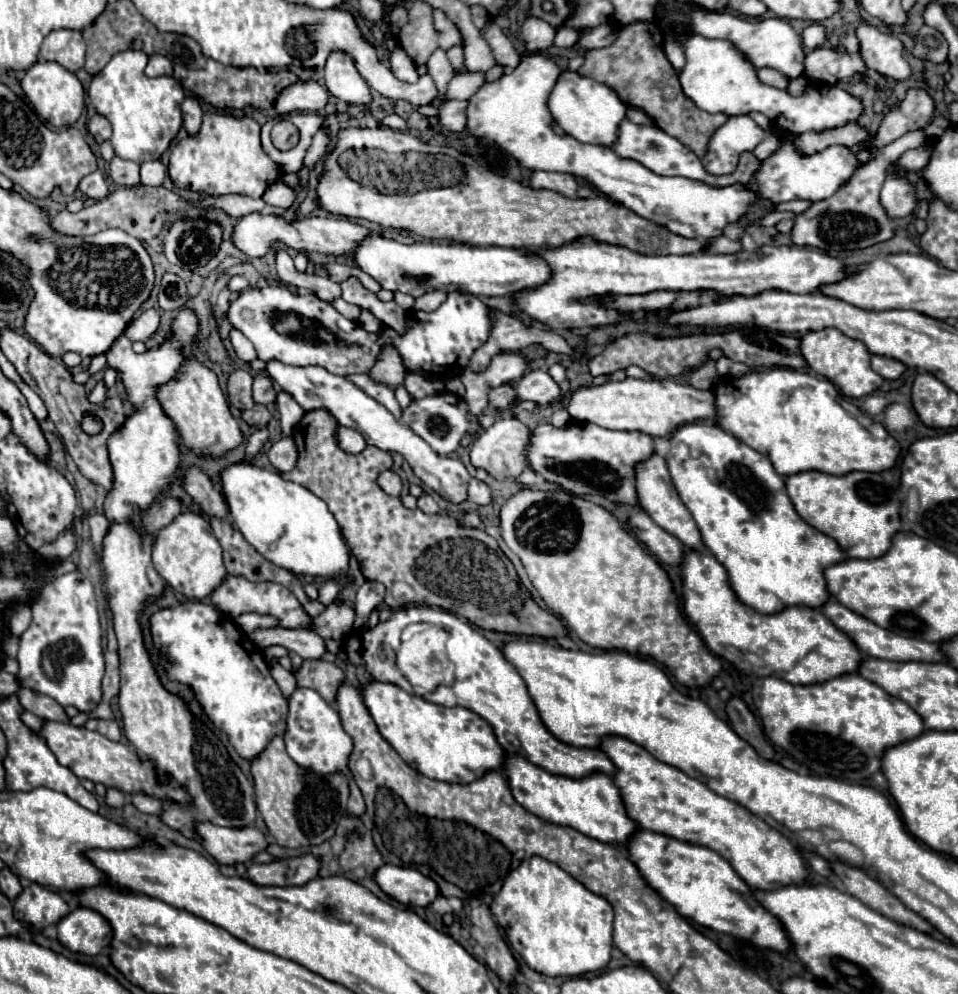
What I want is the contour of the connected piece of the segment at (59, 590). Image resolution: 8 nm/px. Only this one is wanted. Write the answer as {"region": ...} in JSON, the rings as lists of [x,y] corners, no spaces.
{"region":[[[69,572],[67,576],[59,576],[55,582],[49,582],[47,586],[43,586],[39,590],[39,596],[37,600],[31,604],[31,612],[33,612],[33,620],[31,620],[31,626],[21,634],[21,646],[19,646],[19,656],[17,656],[17,662],[19,662],[19,674],[17,674],[17,680],[23,688],[29,688],[29,690],[35,690],[35,692],[41,692],[41,694],[47,694],[51,698],[55,698],[61,706],[75,706],[77,710],[81,712],[91,712],[99,702],[101,702],[101,678],[103,678],[103,670],[105,670],[105,660],[103,660],[103,646],[101,646],[101,624],[99,624],[99,614],[97,614],[97,602],[95,602],[95,592],[93,592],[93,586],[91,582],[79,572]]]}

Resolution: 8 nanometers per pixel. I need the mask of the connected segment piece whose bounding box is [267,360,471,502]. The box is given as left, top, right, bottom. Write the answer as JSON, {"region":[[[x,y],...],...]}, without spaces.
{"region":[[[277,360],[267,362],[267,374],[275,382],[279,382],[281,388],[285,392],[289,392],[303,410],[309,412],[309,410],[317,410],[317,408],[327,408],[339,420],[341,426],[357,430],[365,438],[367,444],[379,446],[387,452],[399,452],[411,464],[413,472],[421,478],[421,482],[427,488],[435,490],[445,500],[463,502],[467,498],[467,484],[469,484],[471,476],[469,476],[467,468],[463,466],[463,462],[443,458],[437,452],[433,452],[431,446],[423,438],[419,438],[409,426],[395,420],[393,414],[385,406],[381,406],[377,400],[367,396],[363,390],[359,390],[355,384],[351,384],[343,376],[329,374],[321,366],[289,366],[289,364],[283,364]]]}

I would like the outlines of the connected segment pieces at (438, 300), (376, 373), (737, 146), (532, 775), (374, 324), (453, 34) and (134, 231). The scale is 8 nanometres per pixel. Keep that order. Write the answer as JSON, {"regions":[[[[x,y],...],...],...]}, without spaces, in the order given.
{"regions":[[[[435,290],[433,294],[423,294],[421,298],[417,298],[413,308],[415,310],[423,310],[423,312],[433,312],[443,304],[445,298],[447,298],[447,294],[443,290]]],[[[393,348],[383,350],[379,362],[373,366],[369,374],[373,382],[385,384],[391,390],[397,390],[397,386],[403,386],[403,380],[405,380],[405,368],[401,364],[399,354]]],[[[747,114],[731,116],[711,138],[709,150],[703,158],[711,174],[729,174],[739,162],[739,154],[753,150],[767,132],[759,128]]],[[[507,756],[505,774],[513,792],[513,798],[531,814],[545,818],[557,826],[569,826],[593,840],[627,846],[629,838],[637,832],[637,822],[627,816],[623,798],[613,778],[607,774],[591,774],[581,780],[567,776],[555,776],[547,770],[531,764],[519,756]]],[[[361,310],[359,324],[361,324],[365,330],[369,330],[369,332],[375,332],[375,330],[379,330],[379,328],[383,326],[383,324],[373,316],[373,314],[369,314],[369,310]]],[[[433,10],[433,24],[435,24],[435,30],[439,32],[439,48],[447,50],[447,48],[451,48],[451,46],[461,44],[459,30],[457,30],[457,26],[453,26],[453,22],[445,16],[445,12]]],[[[141,184],[141,186],[133,186],[133,188],[119,188],[119,190],[111,192],[109,198],[105,198],[101,202],[93,202],[75,214],[69,210],[63,210],[55,218],[51,218],[51,226],[57,232],[67,234],[67,236],[87,236],[87,234],[97,234],[107,228],[121,228],[127,234],[147,242],[165,228],[167,212],[177,212],[183,204],[185,204],[183,198],[179,198],[177,194],[173,194],[171,190],[167,190],[163,186],[155,188],[155,186]]]]}

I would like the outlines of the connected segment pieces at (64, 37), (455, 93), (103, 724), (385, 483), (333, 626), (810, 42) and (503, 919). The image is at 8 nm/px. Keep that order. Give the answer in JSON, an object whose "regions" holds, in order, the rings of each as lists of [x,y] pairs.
{"regions":[[[[53,30],[41,44],[41,58],[77,72],[85,64],[85,40],[79,30]]],[[[457,72],[447,88],[447,98],[453,100],[469,100],[479,86],[485,82],[483,74],[469,74],[469,72]]],[[[89,718],[89,720],[85,722],[85,728],[103,734],[103,736],[107,736],[109,740],[119,740],[119,736],[121,736],[121,730],[119,730],[119,726],[117,726],[115,720],[97,720],[97,718]]],[[[393,470],[381,472],[379,478],[377,478],[377,484],[379,484],[389,496],[399,496],[399,494],[401,494],[401,488],[403,488],[401,478],[399,478]]],[[[329,604],[323,614],[313,618],[311,630],[317,632],[323,640],[335,638],[341,640],[349,630],[353,630],[353,620],[355,620],[355,610],[345,606],[345,604]]],[[[811,24],[811,26],[807,26],[805,32],[803,32],[803,44],[805,44],[805,48],[807,50],[819,48],[827,40],[825,34],[827,34],[827,30],[825,30],[823,24]]],[[[533,856],[515,868],[503,882],[501,892],[491,904],[491,912],[499,926],[505,930],[513,950],[525,960],[525,964],[545,976],[581,976],[585,972],[603,970],[611,960],[613,950],[613,908],[607,898],[587,890],[571,874],[557,864]]]]}

